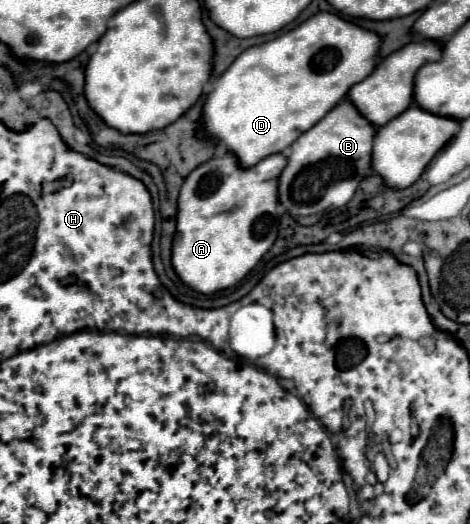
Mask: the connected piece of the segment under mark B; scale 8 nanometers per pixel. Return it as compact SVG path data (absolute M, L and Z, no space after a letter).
M340 101L322 121L302 133L288 153L288 165L280 175L280 203L292 217L308 217L346 205L358 185L372 173L372 143L378 127L354 109L354 103Z

